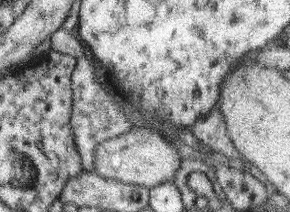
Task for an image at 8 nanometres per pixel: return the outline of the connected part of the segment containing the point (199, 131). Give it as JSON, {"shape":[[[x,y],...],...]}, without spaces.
{"shape":[[[216,105],[210,112],[199,117],[192,125],[191,132],[202,143],[209,145],[214,153],[222,153],[228,158],[244,159],[233,146],[227,132],[226,120]]]}

